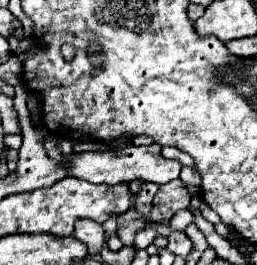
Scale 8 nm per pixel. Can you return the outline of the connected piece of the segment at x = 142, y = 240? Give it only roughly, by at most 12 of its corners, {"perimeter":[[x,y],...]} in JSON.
{"perimeter":[[141,229],[135,237],[135,249],[147,249],[159,233]]}

